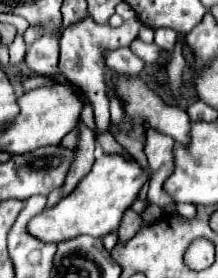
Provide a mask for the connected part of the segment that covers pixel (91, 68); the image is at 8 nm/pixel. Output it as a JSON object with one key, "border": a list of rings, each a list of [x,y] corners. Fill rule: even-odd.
{"border":[[[85,18],[75,26],[69,26],[61,34],[61,58],[59,58],[59,72],[89,100],[95,114],[95,128],[97,132],[109,132],[109,96],[105,84],[105,54],[109,50],[129,46],[131,40],[139,34],[141,22],[137,18],[125,20],[119,28],[111,28],[107,24],[95,24],[93,18]]]}

